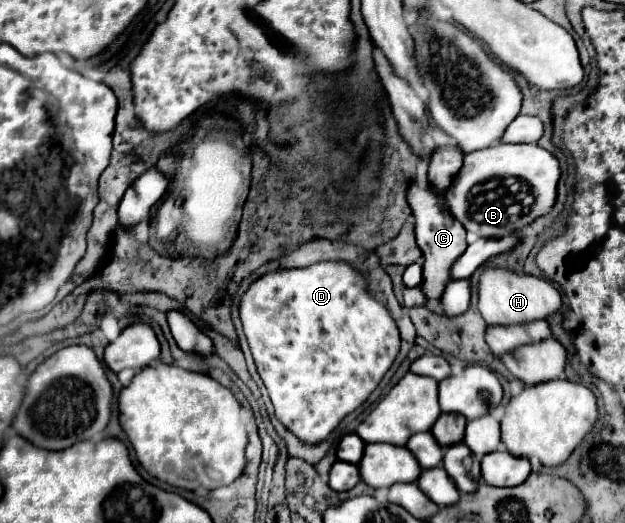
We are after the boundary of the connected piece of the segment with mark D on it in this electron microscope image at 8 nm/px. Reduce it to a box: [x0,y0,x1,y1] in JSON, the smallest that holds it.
[240,261,400,445]

